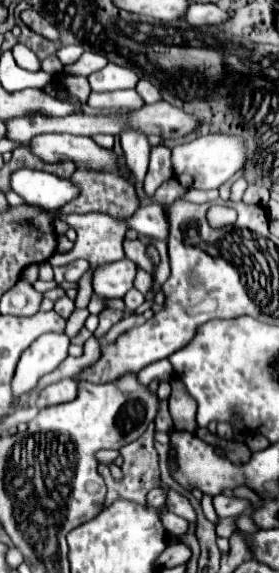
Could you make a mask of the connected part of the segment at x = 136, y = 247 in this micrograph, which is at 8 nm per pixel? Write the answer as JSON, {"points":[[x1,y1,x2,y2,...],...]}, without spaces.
{"points":[[123,240,123,246,125,246,125,256,129,260,133,260,139,268,147,270,149,274,153,274,153,264,149,260,149,256,145,254,145,246,139,242,139,240]]}

